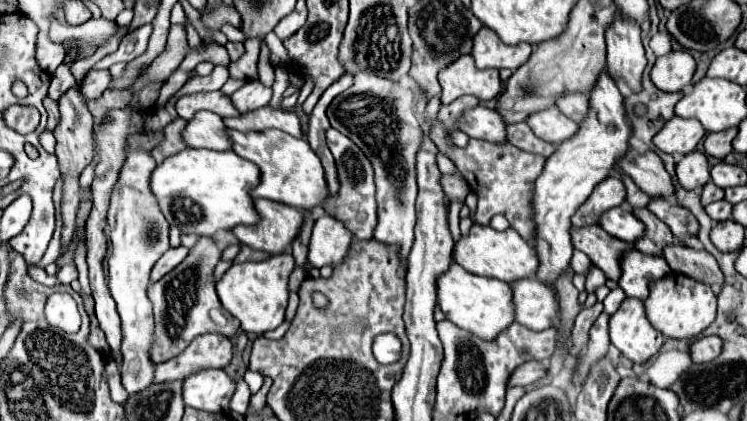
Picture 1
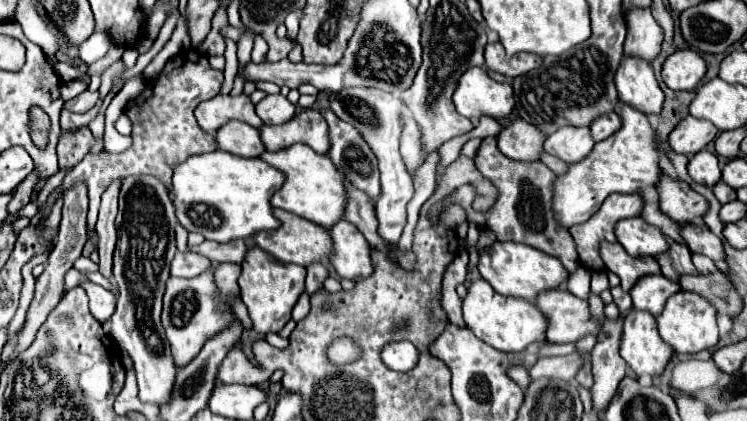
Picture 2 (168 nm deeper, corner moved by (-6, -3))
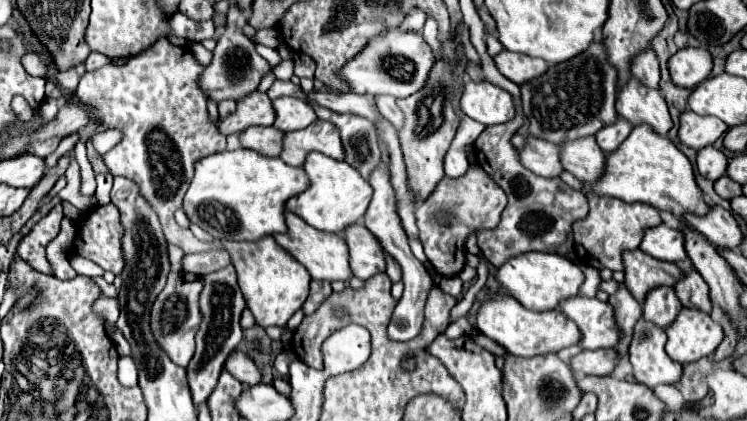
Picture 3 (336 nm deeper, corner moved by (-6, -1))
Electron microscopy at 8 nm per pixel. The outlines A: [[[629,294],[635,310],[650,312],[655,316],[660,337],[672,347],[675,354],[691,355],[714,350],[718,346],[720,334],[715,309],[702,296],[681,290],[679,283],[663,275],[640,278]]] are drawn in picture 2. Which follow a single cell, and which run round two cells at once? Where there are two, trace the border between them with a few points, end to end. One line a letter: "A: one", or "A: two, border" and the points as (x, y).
A: two, border (680, 290), (676, 291), (665, 302), (661, 312), (655, 317)

